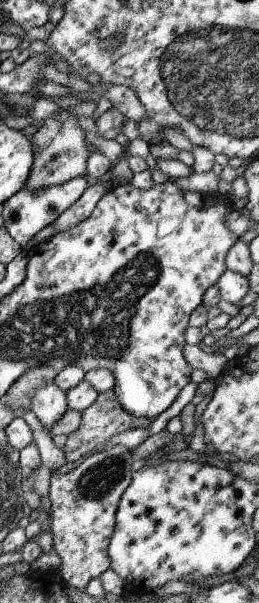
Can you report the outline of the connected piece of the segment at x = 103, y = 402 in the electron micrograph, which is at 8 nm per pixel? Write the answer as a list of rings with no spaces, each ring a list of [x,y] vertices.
[[[104,391],[97,395],[96,400],[84,411],[80,412],[80,425],[76,431],[72,431],[66,437],[66,443],[62,447],[64,459],[67,463],[78,461],[80,457],[84,457],[86,453],[90,453],[92,449],[96,449],[96,445],[102,442],[108,442],[113,435],[122,434],[124,431],[136,428],[145,428],[150,425],[149,421],[143,418],[136,418],[123,411],[117,403],[114,391]]]

